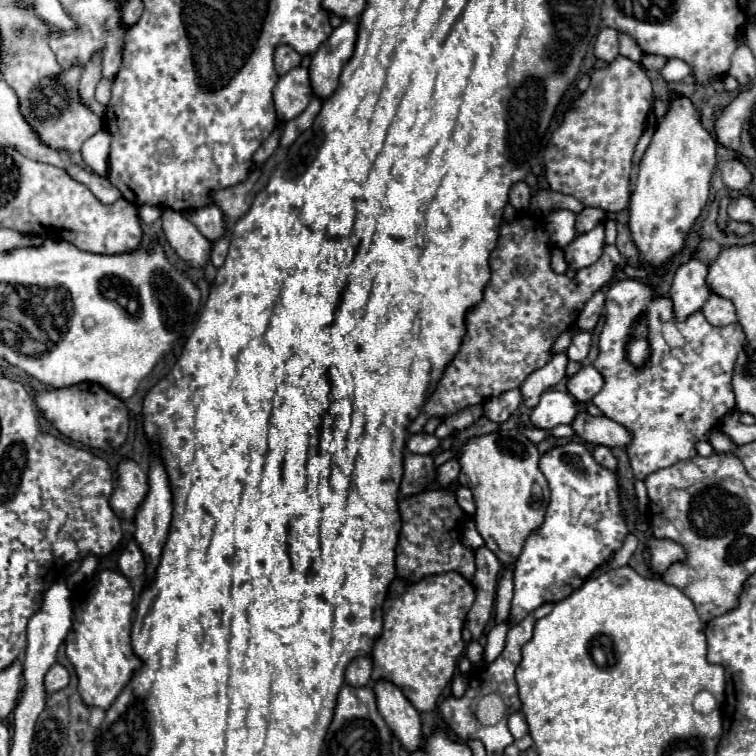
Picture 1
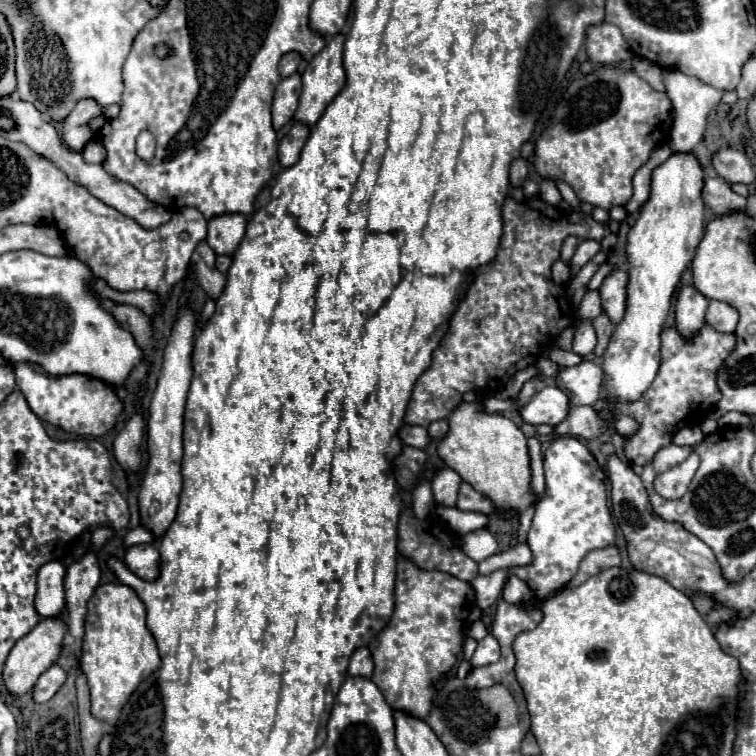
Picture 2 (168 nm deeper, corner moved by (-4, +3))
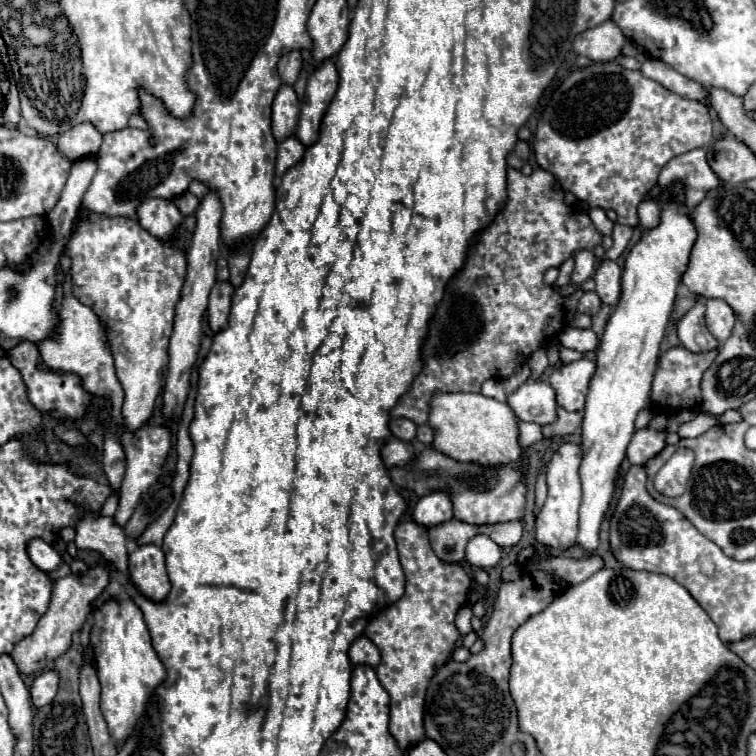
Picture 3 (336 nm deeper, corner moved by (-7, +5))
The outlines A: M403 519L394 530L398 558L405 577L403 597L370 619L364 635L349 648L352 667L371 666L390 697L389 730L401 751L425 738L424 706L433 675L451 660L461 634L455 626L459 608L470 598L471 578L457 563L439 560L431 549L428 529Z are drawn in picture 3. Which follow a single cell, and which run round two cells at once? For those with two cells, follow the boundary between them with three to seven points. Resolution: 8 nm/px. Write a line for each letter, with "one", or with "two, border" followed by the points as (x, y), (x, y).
A: two, border (363, 635), (378, 649), (380, 661), (374, 668)

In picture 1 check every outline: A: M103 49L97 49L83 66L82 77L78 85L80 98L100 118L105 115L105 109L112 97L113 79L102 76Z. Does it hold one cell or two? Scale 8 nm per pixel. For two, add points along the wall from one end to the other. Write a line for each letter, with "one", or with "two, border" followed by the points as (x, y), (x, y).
A: two, border (102, 76), (93, 89), (93, 96), (105, 106)

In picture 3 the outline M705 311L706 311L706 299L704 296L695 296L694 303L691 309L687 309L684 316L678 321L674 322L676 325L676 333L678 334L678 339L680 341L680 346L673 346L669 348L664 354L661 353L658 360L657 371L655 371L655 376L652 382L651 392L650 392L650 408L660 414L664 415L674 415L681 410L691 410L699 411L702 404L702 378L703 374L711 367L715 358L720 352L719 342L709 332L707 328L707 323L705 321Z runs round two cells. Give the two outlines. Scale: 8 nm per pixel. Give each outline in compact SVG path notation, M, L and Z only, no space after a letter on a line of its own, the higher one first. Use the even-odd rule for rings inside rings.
M695 296L691 309L687 309L684 316L674 322L680 346L694 353L709 353L721 346L707 328L705 311L706 299L704 296Z
M673 346L664 354L661 353L650 392L650 408L668 416L681 410L699 411L702 404L703 374L711 367L719 352L720 347L710 350L709 353L694 353L684 346Z

